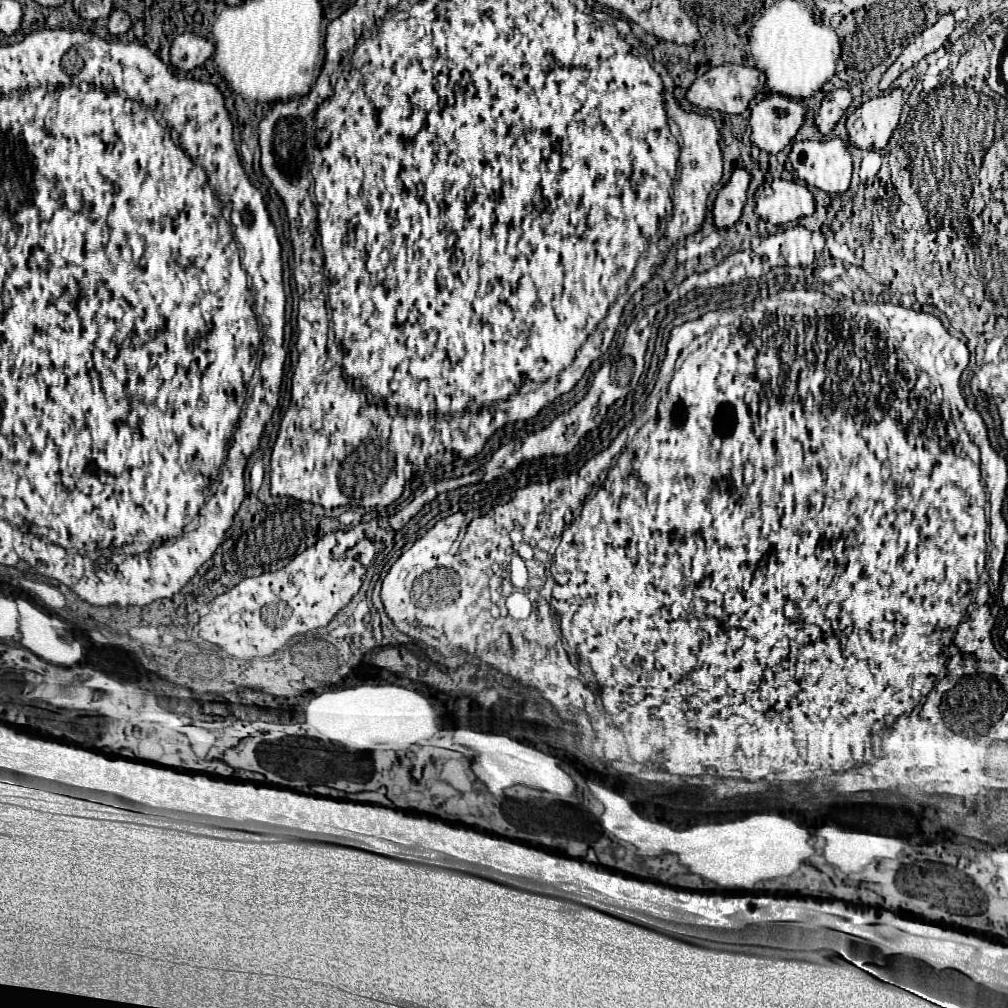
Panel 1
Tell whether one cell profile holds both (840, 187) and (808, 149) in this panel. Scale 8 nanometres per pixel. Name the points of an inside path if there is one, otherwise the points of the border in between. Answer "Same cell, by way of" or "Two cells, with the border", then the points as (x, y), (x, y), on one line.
Same cell, by way of (821, 168)

